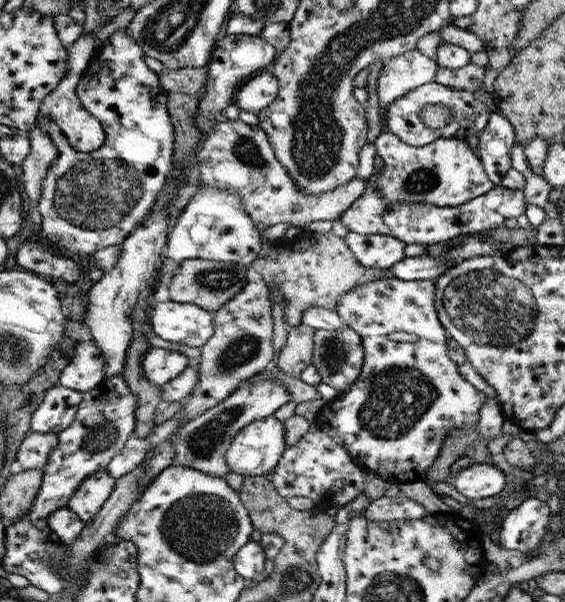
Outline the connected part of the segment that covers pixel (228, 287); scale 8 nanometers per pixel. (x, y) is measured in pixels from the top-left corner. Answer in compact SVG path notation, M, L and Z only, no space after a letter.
M189 259L172 277L172 283L168 288L170 301L200 305L209 312L219 310L225 303L229 303L233 296L240 294L244 284L248 282L246 274L247 265L228 261Z

